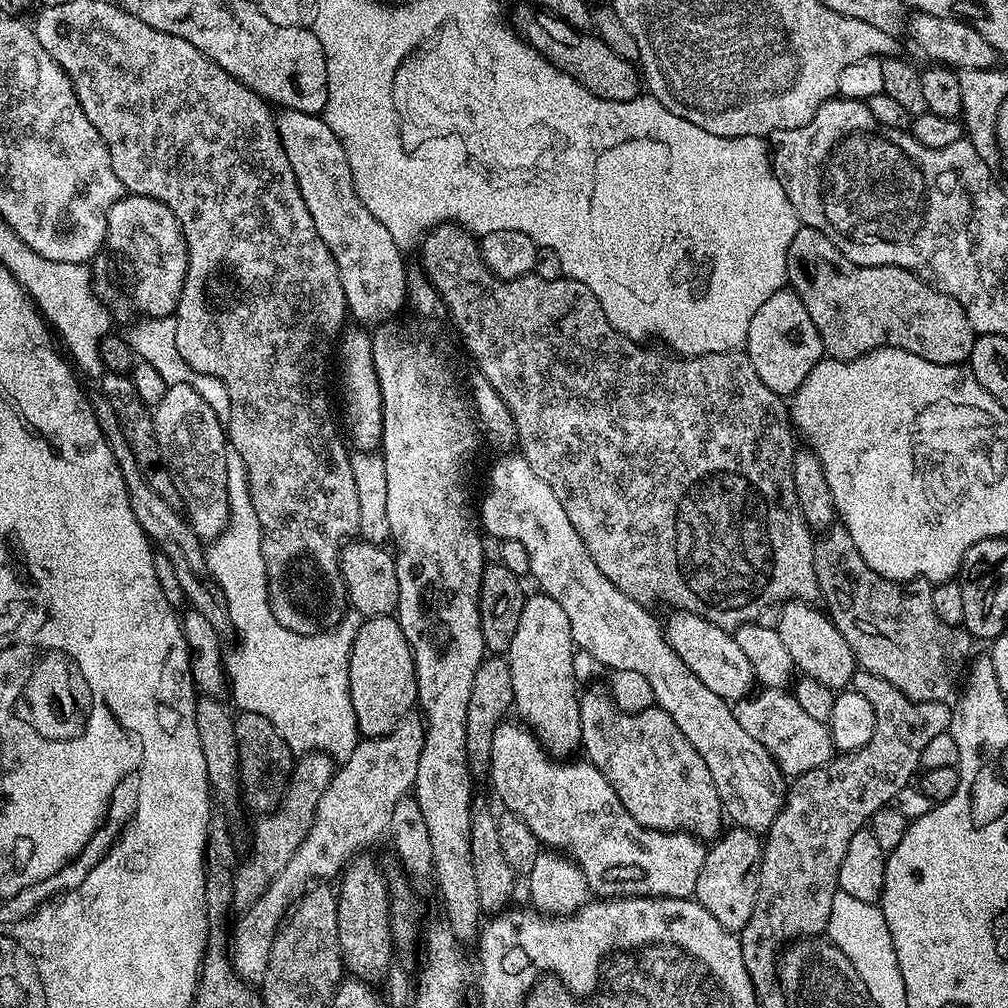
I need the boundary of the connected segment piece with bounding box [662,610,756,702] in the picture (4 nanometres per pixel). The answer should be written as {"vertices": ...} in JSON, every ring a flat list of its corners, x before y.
{"vertices":[[676,610,671,614,673,616,669,618,668,625,663,625,662,633,678,658,682,658,682,662,686,662,688,669,696,675,698,682,702,682,709,690,714,690,714,694,729,702,743,700,753,691,756,675,729,629,714,626,706,622,706,618,693,612]]}

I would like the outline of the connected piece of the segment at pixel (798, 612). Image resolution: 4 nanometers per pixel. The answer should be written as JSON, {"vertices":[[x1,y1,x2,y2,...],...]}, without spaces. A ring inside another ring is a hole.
{"vertices":[[789,600,781,607,776,623,778,638,782,638,786,651,790,653,795,671,822,682,822,686,833,690,844,690,851,685,858,665,846,638,842,638,827,611,816,609,815,603,806,600],[820,611,820,612,819,612]]}

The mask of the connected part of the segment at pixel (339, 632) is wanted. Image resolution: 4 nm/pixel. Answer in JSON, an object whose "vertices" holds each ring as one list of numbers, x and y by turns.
{"vertices":[[239,462,229,463,226,470,228,479,228,501,230,514,226,530,211,541,206,548,206,567,208,575,220,587,224,596,224,605,228,607,228,624,236,627,236,636,240,645,226,656,226,671,231,703,237,709,262,714,277,730,289,749,296,754,322,752,337,762,350,758,359,744,356,731,356,715,350,702,350,678,348,663,354,638,358,634,362,620,352,614,345,622,337,623,314,636,303,636,294,630,286,630,274,616,274,610,268,601,268,579,266,578,266,558,262,558,262,530,254,502,250,502,248,472]]}

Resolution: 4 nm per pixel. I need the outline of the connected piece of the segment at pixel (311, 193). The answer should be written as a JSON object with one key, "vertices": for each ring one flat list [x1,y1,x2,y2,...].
{"vertices":[[289,108,275,113,278,138,286,158,290,158,290,170,298,182,302,202,314,218,318,238,326,242,330,254,340,271,342,290,348,303,348,312,356,320,375,326,388,322,400,307,405,307,408,299,409,265,404,265,401,245,390,238,390,230,362,206,354,190,350,174,350,162,338,134,330,130,323,115,302,114,302,110]]}

